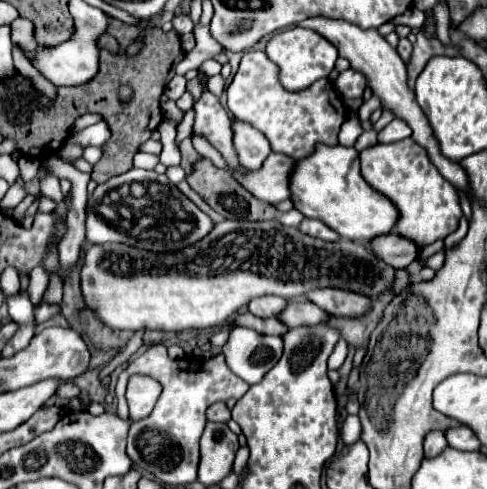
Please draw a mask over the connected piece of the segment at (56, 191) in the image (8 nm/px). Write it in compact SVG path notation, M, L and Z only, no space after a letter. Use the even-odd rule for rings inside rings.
M46 177L46 179L42 179L42 193L44 193L44 197L52 199L54 203L60 203L64 199L64 195L60 191L58 177Z

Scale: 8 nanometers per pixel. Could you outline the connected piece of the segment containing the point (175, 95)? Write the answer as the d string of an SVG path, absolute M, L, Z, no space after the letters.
M174 75L172 81L166 85L166 95L168 95L172 101L178 101L184 91L186 91L186 77Z

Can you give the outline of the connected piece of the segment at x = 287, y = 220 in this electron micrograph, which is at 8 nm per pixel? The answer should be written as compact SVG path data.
M292 209L292 211L288 211L288 213L280 213L280 217L278 217L278 221L282 223L282 225L290 225L290 227L298 227L302 221L304 221L304 215L298 211L298 209Z

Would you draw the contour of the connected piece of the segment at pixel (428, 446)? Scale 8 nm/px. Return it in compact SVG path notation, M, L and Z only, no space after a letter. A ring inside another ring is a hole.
M432 431L432 435L428 435L426 441L424 441L424 455L426 455L426 459L434 459L434 457L438 457L446 447L448 447L448 441L446 441L444 433Z

